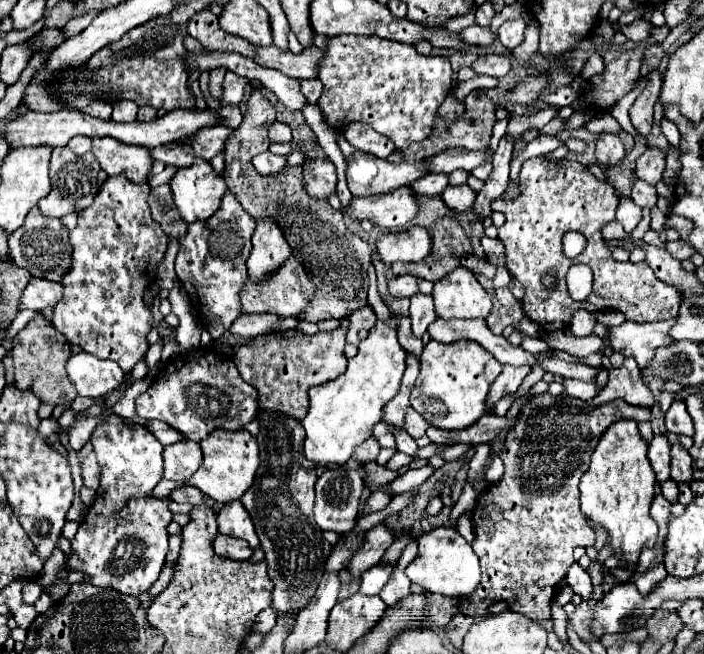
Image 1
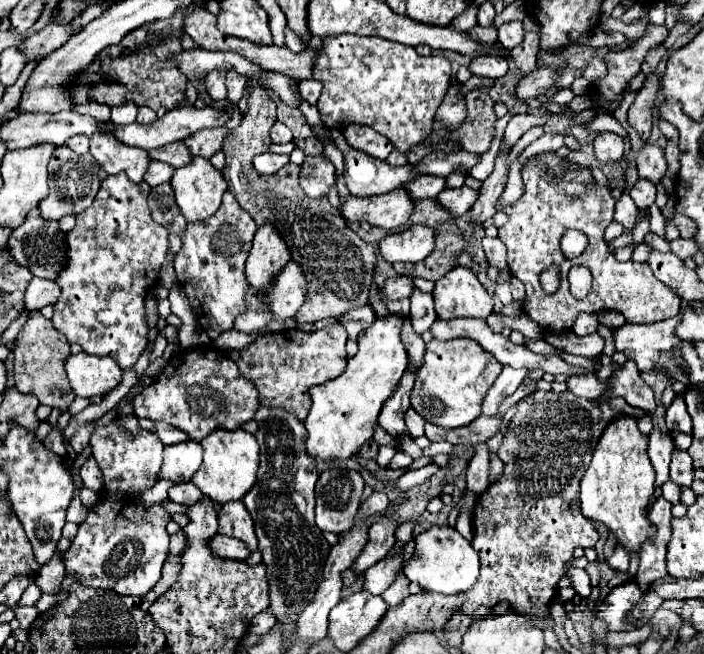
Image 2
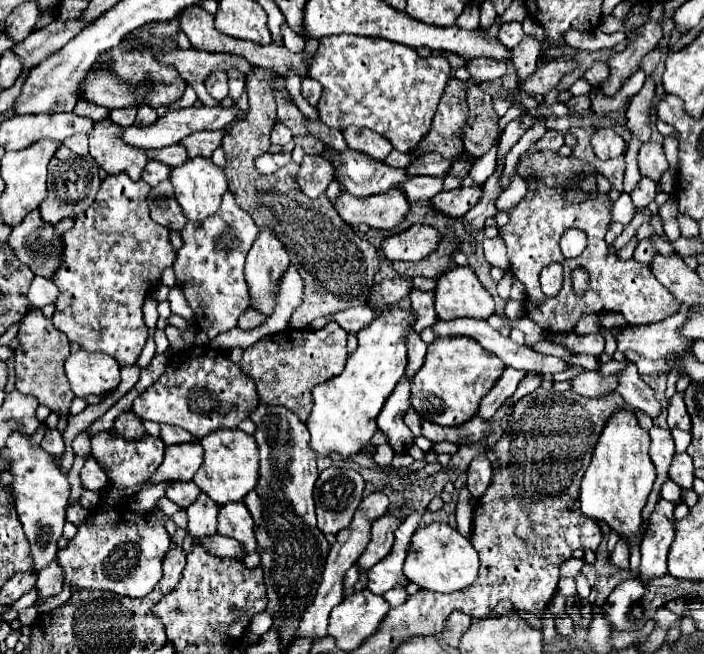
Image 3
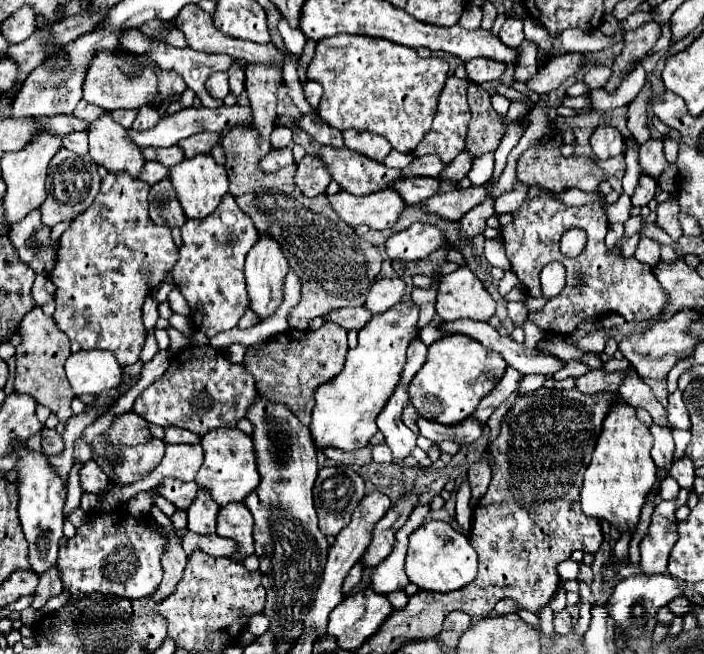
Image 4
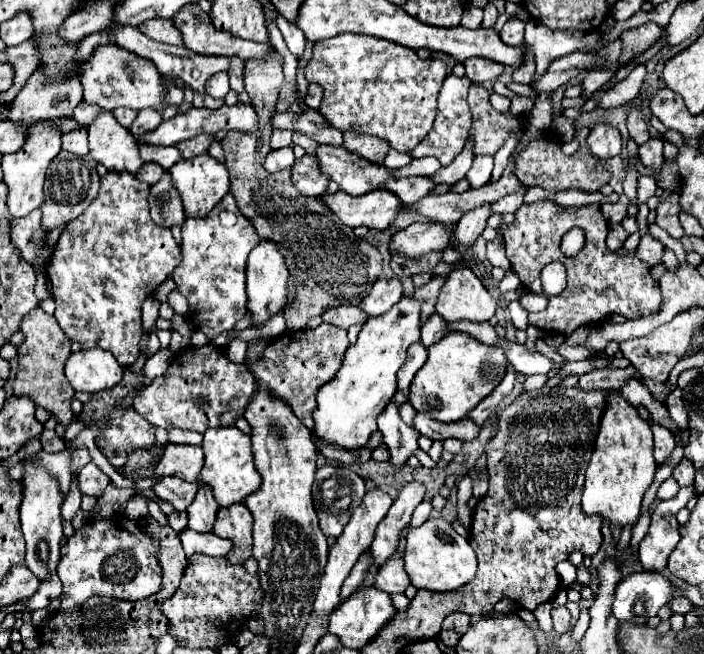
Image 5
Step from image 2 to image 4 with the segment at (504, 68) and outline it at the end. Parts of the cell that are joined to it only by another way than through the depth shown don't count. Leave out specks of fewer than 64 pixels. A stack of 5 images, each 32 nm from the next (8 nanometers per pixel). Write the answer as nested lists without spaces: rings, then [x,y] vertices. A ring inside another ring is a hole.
[[[472,58],[464,66],[466,66],[466,72],[468,72],[468,78],[476,84],[498,80],[502,76],[504,68],[506,68],[502,62],[496,62],[496,60],[490,60],[490,58]]]

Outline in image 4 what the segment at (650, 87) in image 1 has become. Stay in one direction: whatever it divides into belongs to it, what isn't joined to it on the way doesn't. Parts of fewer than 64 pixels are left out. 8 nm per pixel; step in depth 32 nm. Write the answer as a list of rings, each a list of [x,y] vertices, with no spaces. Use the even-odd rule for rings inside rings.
[[[644,86],[640,90],[640,94],[628,106],[628,130],[638,144],[644,144],[650,140],[648,116],[646,116],[646,108],[648,108],[650,98],[652,98],[652,90],[650,90],[650,86]]]

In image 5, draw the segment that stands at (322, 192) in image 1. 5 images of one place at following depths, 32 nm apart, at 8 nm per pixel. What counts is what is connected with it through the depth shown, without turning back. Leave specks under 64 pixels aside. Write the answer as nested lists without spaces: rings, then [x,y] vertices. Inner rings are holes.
[[[302,156],[292,164],[292,184],[304,196],[320,196],[328,188],[330,178],[324,176],[318,168],[316,156]]]

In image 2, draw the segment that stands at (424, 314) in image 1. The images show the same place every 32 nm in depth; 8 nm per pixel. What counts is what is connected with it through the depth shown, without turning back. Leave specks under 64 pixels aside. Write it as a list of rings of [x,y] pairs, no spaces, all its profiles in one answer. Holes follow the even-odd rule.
[[[414,290],[412,296],[410,296],[410,302],[412,302],[412,308],[410,308],[410,314],[412,314],[412,326],[414,326],[414,332],[416,334],[422,334],[426,332],[434,320],[438,318],[436,312],[434,312],[434,300],[432,300],[432,294],[424,294],[420,290]]]

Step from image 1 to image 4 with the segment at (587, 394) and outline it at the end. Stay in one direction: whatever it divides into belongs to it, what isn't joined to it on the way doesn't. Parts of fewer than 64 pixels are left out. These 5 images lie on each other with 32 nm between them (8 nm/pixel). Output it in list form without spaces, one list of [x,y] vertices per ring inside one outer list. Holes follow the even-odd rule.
[[[590,370],[588,374],[576,378],[576,390],[584,394],[596,394],[596,392],[616,392],[616,388],[622,384],[626,372],[606,372],[606,370]]]

